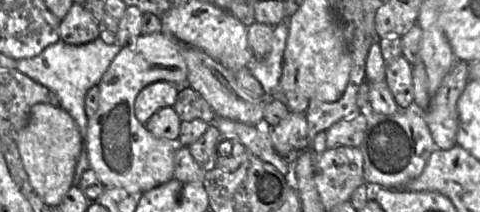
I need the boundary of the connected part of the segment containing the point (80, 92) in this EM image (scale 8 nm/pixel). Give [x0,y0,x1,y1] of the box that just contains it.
[16,37,121,187]

